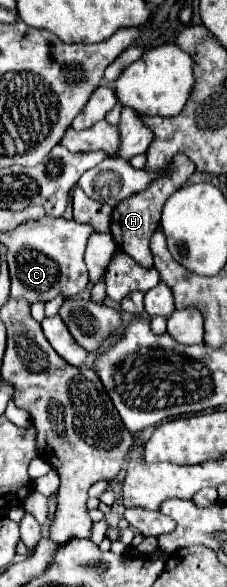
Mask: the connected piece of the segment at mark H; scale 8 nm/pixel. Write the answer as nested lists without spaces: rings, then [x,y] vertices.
[[[177,156],[171,164],[175,164],[175,170],[167,176],[167,178],[159,178],[155,180],[147,190],[139,192],[139,194],[133,194],[131,198],[127,200],[121,200],[115,210],[113,210],[113,220],[111,220],[111,234],[117,242],[117,246],[127,252],[137,264],[143,264],[147,268],[153,266],[153,256],[151,256],[151,250],[149,250],[149,238],[151,234],[155,232],[157,224],[159,224],[159,218],[161,218],[161,210],[163,210],[163,204],[167,202],[167,198],[179,188],[183,186],[183,182],[195,172],[195,166],[191,164],[189,158],[185,156]]]

